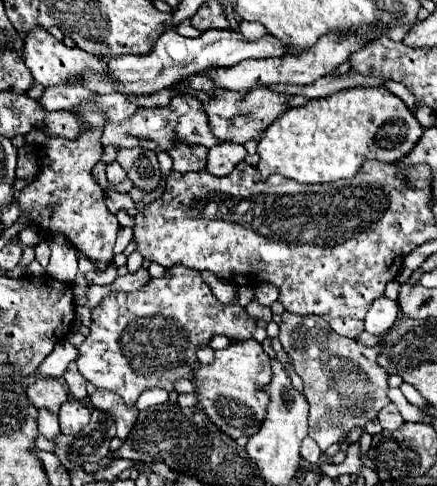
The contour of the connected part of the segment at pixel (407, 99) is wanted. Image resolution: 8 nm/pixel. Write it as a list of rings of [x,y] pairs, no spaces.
[[[389,80],[384,87],[403,100],[412,111],[415,110],[416,98],[403,84]]]

